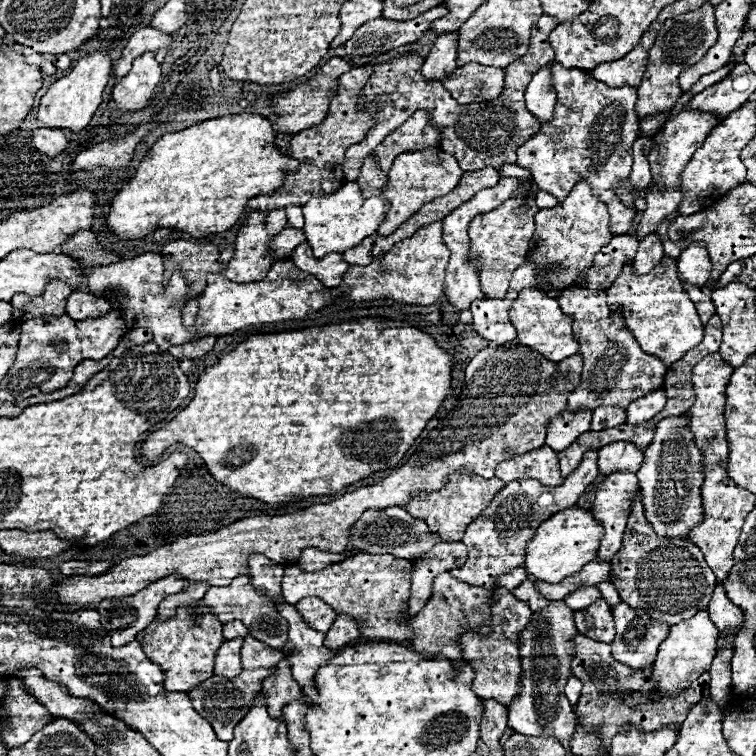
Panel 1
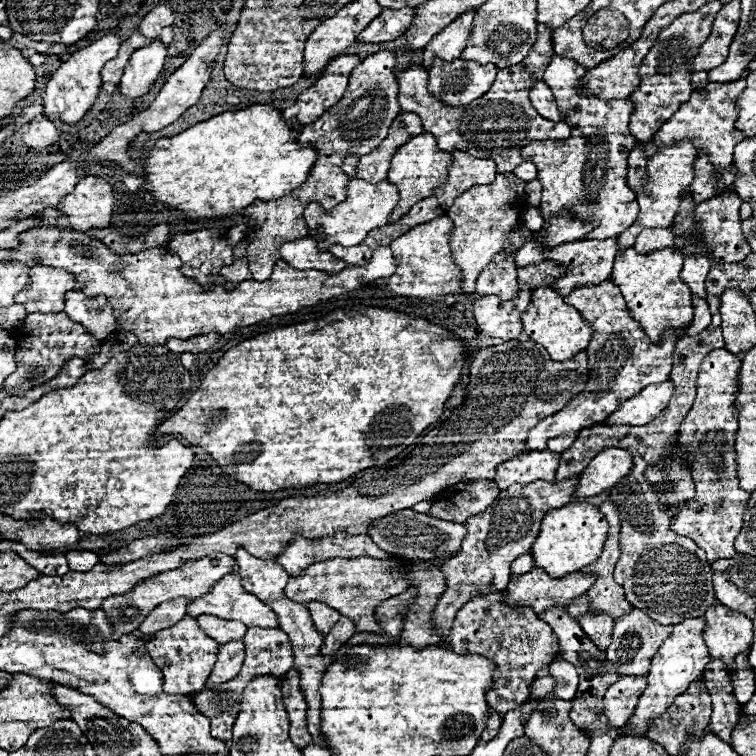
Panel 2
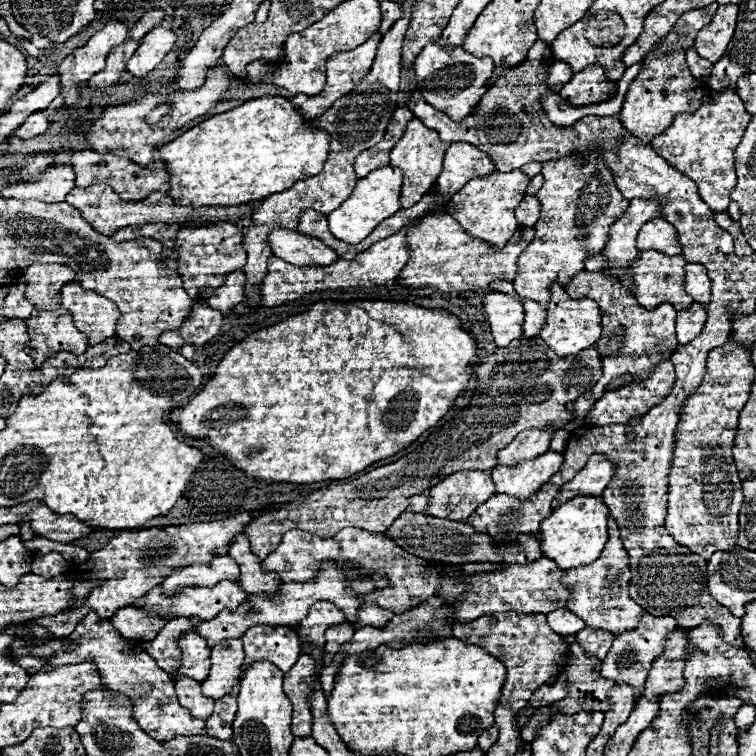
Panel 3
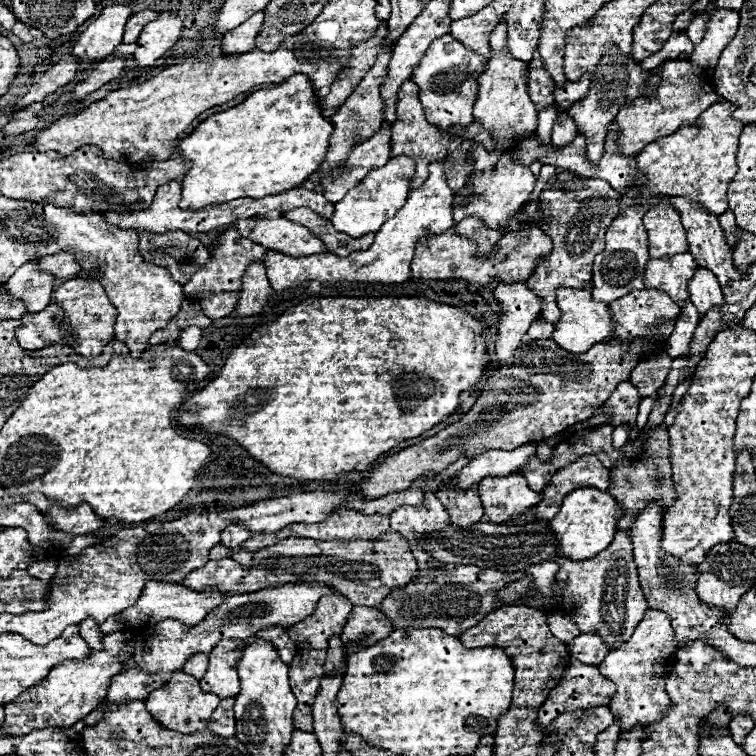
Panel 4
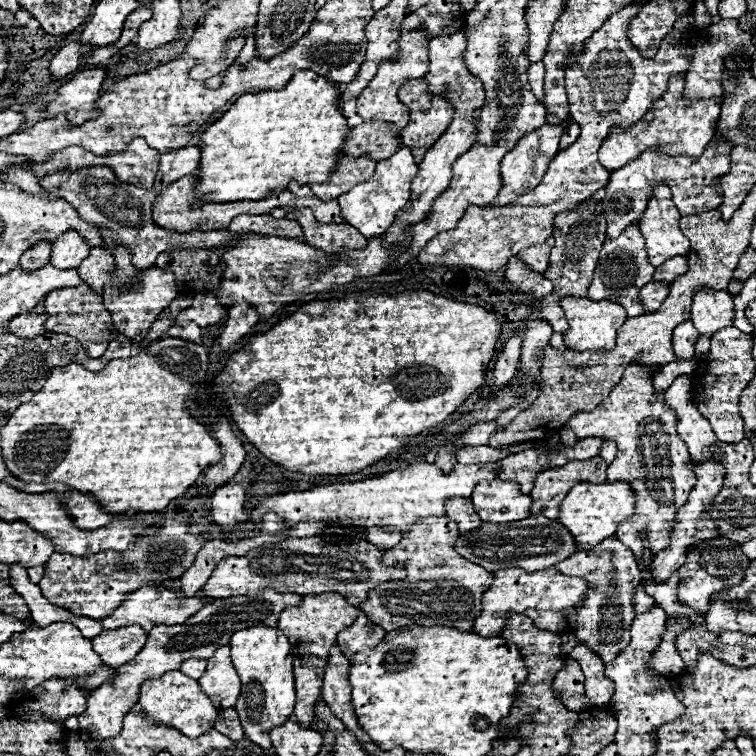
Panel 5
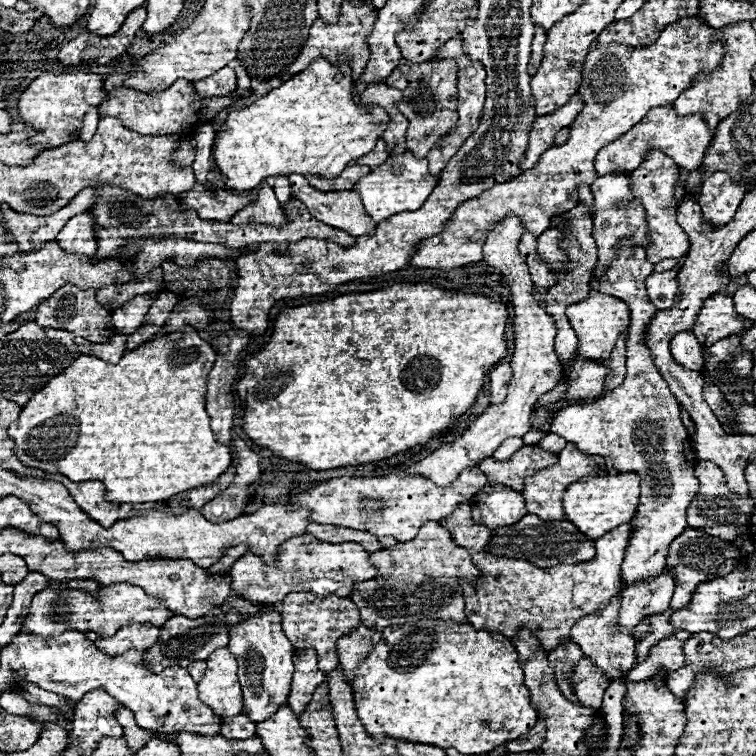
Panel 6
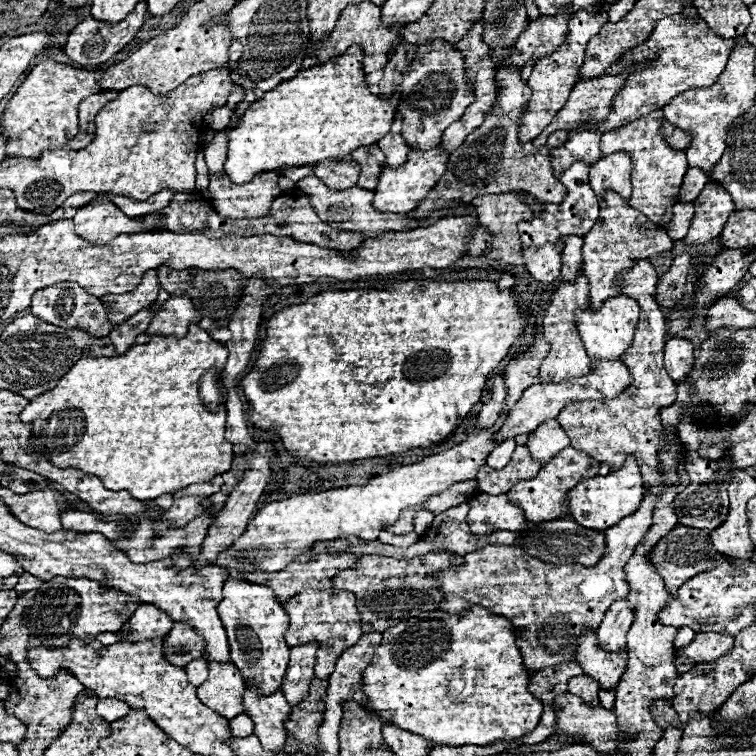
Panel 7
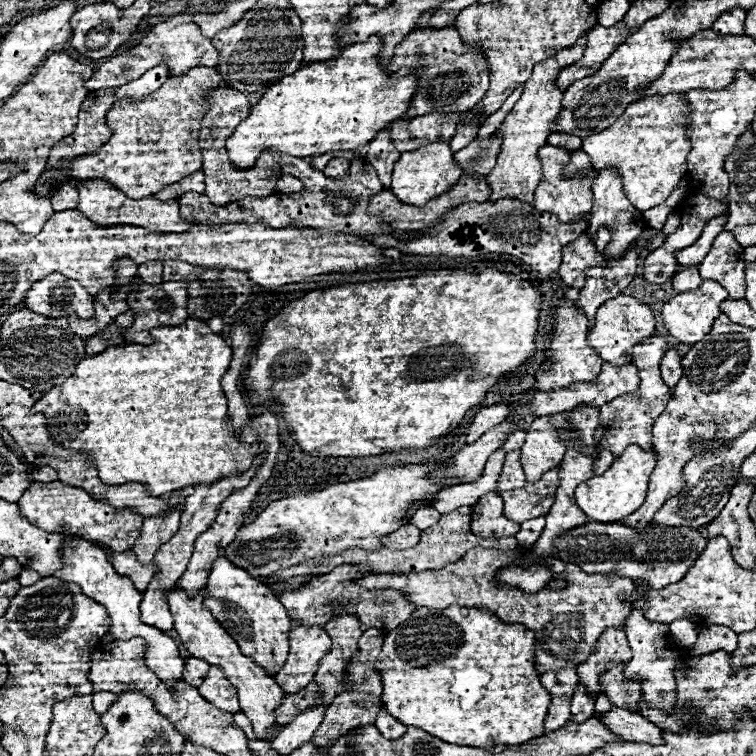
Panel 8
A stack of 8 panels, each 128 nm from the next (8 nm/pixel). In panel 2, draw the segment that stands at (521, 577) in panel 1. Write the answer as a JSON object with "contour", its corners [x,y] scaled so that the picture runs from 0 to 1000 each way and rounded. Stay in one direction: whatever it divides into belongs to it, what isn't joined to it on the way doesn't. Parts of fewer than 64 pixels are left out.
{"contour":[[[693,733],[693,735],[683,738],[683,743],[677,743],[677,759],[696,759],[704,751],[706,751],[704,733]]]}

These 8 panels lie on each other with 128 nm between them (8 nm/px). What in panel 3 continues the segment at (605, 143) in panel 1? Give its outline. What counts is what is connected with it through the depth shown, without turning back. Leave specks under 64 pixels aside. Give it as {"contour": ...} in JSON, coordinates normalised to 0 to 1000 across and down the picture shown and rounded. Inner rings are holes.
{"contour":[[[735,79],[728,90],[725,90],[725,116],[733,119],[733,122],[741,122],[741,114],[746,114],[746,108],[754,108],[754,103],[759,101],[757,90],[751,90],[749,82],[743,79]],[[783,190],[767,209],[754,204],[751,209],[717,214],[720,246],[709,257],[717,283],[709,296],[709,315],[688,336],[685,360],[677,370],[688,394],[701,394],[722,405],[730,373],[749,378],[759,362],[772,360],[772,344],[799,331],[810,294],[833,272],[833,265],[815,251],[810,228],[791,201],[794,193]]]}

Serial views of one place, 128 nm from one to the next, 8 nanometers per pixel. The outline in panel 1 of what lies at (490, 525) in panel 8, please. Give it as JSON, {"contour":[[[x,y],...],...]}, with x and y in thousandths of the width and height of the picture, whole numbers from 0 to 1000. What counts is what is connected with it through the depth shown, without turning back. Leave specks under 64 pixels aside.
{"contour":[[[725,590],[701,595],[690,603],[661,611],[656,619],[656,630],[661,635],[667,635],[669,640],[677,635],[706,632],[706,635],[717,638],[720,643],[738,643],[746,635],[746,630],[741,627],[741,619],[738,619],[738,603]]]}

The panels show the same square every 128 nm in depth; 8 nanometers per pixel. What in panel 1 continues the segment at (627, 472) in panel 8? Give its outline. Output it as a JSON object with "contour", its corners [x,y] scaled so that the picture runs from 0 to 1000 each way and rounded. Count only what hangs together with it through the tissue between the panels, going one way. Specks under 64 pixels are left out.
{"contour":[[[749,672],[738,680],[733,680],[728,688],[722,688],[706,706],[704,717],[696,722],[696,759],[714,770],[735,772],[749,762],[762,759],[770,754],[772,746],[778,746],[788,733],[796,714],[799,698],[786,688],[786,683],[778,675],[770,672]]]}

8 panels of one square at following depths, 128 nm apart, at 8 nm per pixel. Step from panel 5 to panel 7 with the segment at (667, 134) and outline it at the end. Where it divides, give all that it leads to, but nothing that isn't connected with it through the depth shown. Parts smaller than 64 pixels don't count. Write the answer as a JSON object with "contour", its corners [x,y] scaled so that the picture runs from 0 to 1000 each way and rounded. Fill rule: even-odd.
{"contour":[[[876,161],[876,175],[878,175],[878,185],[892,196],[892,198],[902,198],[907,201],[910,193],[915,190],[915,180],[913,177],[905,177],[905,172],[899,172],[897,167],[889,167],[886,161]],[[804,204],[804,209],[794,209],[794,214],[783,217],[780,243],[788,259],[794,262],[796,251],[812,251],[823,262],[833,262],[833,228],[836,209],[831,204]]]}

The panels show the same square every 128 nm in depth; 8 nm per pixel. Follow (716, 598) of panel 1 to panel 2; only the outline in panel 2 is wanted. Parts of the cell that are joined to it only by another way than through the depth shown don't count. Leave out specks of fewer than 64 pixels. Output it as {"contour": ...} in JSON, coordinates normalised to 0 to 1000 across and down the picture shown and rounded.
{"contour":[[[944,796],[934,807],[934,820],[937,833],[931,833],[931,847],[939,868],[955,870],[963,886],[968,886],[971,868],[995,854],[995,820],[952,796]]]}

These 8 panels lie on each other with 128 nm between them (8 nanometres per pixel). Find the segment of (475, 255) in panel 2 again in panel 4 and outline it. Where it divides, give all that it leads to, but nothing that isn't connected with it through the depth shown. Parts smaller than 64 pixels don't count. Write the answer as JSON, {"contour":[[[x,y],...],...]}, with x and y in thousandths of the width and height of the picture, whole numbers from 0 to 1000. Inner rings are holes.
{"contour":[[[664,204],[656,214],[653,225],[640,225],[635,230],[624,230],[619,243],[603,254],[601,259],[601,294],[608,294],[611,288],[630,286],[640,294],[640,299],[651,299],[653,304],[669,304],[672,288],[677,288],[680,278],[688,278],[690,270],[698,265],[701,254],[706,251],[709,235],[701,228],[698,220],[677,217],[677,209],[672,204]],[[614,257],[624,257],[619,267],[614,267]]]}

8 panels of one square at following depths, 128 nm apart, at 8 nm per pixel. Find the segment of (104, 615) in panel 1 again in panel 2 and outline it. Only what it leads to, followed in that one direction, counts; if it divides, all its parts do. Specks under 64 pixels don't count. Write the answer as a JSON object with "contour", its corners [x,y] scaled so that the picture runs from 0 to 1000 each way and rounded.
{"contour":[[[294,735],[294,738],[270,738],[270,741],[259,741],[259,743],[246,743],[241,751],[233,754],[222,754],[214,759],[206,759],[190,770],[185,770],[180,778],[175,778],[169,786],[161,788],[146,788],[135,796],[135,807],[143,817],[143,823],[151,831],[151,844],[159,844],[164,839],[172,839],[180,833],[180,828],[185,828],[185,823],[190,823],[190,817],[214,796],[228,794],[228,791],[265,791],[267,786],[272,786],[294,762],[299,762],[310,749],[310,738],[307,735]]]}

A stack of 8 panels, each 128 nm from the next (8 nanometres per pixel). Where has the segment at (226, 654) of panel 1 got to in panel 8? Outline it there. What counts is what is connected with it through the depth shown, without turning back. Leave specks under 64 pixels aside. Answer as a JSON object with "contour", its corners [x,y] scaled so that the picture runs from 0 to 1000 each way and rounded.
{"contour":[[[278,881],[278,889],[270,897],[270,902],[262,910],[262,915],[275,929],[280,929],[283,934],[288,934],[291,939],[299,939],[304,944],[312,944],[317,939],[315,937],[315,915],[312,915],[312,907],[304,905],[304,899],[299,897],[299,892],[288,881]]]}

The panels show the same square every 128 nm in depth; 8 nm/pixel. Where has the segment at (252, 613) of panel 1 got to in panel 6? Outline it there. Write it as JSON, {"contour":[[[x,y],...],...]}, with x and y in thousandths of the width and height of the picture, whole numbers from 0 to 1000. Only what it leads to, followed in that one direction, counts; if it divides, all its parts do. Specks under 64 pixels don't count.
{"contour":[[[138,775],[130,786],[130,791],[106,783],[106,780],[69,780],[61,778],[50,783],[40,802],[40,815],[34,817],[29,833],[53,839],[58,844],[63,841],[79,841],[90,831],[101,831],[103,836],[127,836],[132,841],[148,841],[159,828],[175,825],[175,823],[201,823],[201,828],[214,828],[220,820],[225,820],[230,812],[212,796],[212,791],[201,791],[190,786],[183,775]]]}

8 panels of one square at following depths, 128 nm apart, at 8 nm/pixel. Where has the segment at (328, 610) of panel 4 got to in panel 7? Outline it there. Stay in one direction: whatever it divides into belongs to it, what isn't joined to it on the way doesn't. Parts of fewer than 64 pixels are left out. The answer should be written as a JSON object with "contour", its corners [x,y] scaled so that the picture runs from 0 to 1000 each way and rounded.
{"contour":[[[399,780],[399,786],[389,786],[389,791],[376,799],[376,804],[384,815],[384,828],[378,833],[381,852],[394,854],[413,847],[421,849],[421,865],[415,881],[418,897],[434,897],[442,886],[447,868],[458,857],[468,854],[479,841],[471,791],[468,786],[460,786],[455,780]]]}

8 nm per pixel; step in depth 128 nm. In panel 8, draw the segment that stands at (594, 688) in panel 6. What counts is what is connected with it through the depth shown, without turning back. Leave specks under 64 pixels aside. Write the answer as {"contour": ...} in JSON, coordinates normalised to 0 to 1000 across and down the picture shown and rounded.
{"contour":[[[765,905],[757,921],[757,952],[772,955],[786,944],[786,923],[778,923],[778,913]]]}

